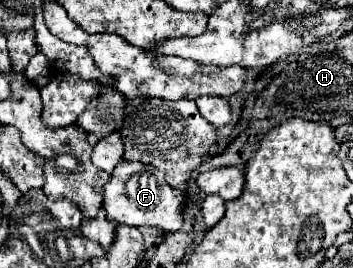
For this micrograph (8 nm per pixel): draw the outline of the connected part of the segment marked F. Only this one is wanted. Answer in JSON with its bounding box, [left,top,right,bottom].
[104,160,184,232]

